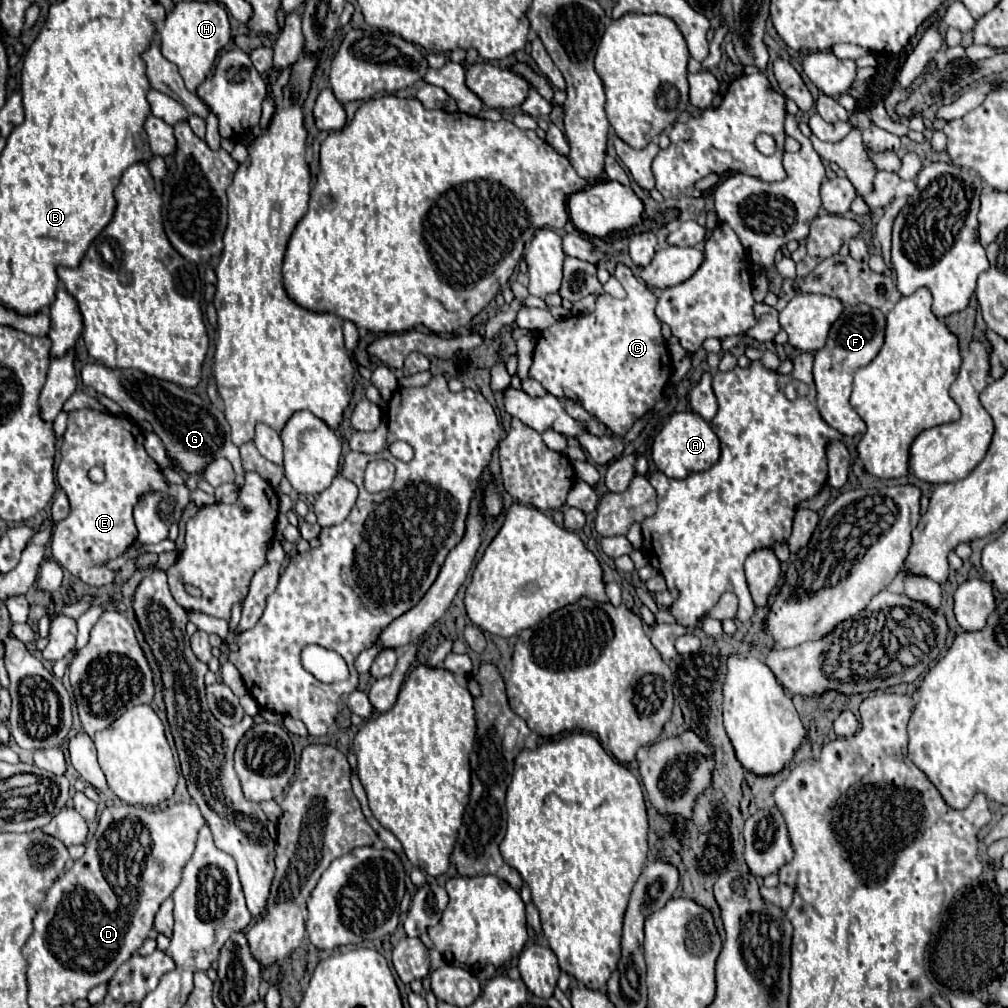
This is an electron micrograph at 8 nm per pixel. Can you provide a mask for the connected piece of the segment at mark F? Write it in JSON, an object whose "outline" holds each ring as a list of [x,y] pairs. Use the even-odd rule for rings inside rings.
{"outline":[[[859,304],[857,308],[843,310],[839,320],[831,326],[827,344],[815,352],[813,380],[817,386],[817,408],[821,418],[843,436],[857,436],[865,432],[865,422],[851,408],[849,396],[851,396],[855,372],[877,356],[883,344],[883,336],[885,336],[883,312],[877,308],[869,308],[867,304]]]}

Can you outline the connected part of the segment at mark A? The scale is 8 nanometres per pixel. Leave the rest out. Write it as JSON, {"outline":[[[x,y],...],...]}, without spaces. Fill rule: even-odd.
{"outline":[[[675,412],[669,422],[655,436],[651,458],[655,466],[669,478],[687,478],[693,472],[709,470],[719,460],[719,438],[711,426],[695,412]]]}

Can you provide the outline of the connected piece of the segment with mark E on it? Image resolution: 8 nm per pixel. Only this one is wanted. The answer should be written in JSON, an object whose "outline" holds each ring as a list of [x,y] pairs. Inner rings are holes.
{"outline":[[[83,408],[69,414],[69,426],[63,436],[61,444],[61,462],[57,466],[57,480],[63,492],[69,498],[71,512],[65,520],[55,524],[53,536],[51,536],[51,550],[53,558],[69,570],[73,576],[81,578],[89,586],[103,586],[109,584],[115,576],[115,572],[103,568],[103,562],[115,556],[121,556],[137,538],[137,528],[133,524],[133,508],[137,500],[147,492],[163,492],[167,490],[167,480],[159,468],[159,464],[149,458],[149,454],[143,448],[143,434],[139,432],[139,426],[133,418],[111,414],[111,412],[99,412],[93,408]],[[91,468],[103,468],[105,470],[105,482],[93,484],[89,482],[87,474]]]}

